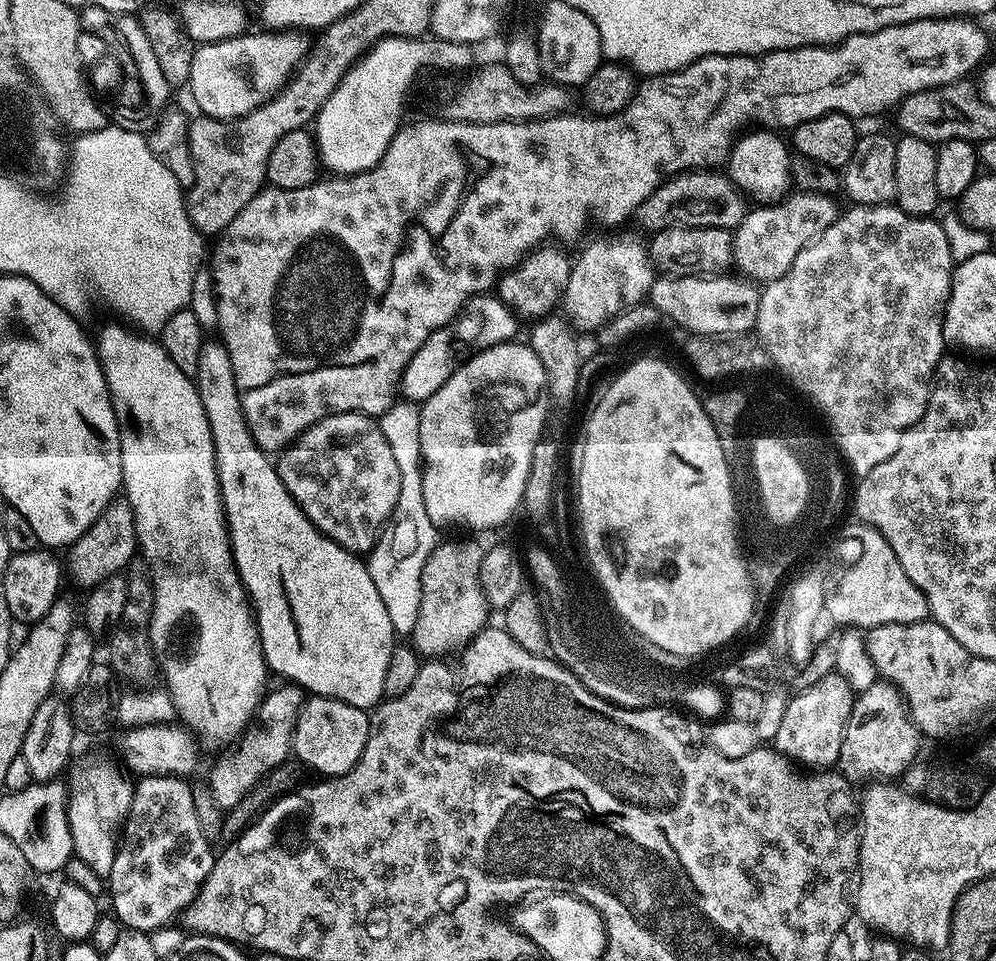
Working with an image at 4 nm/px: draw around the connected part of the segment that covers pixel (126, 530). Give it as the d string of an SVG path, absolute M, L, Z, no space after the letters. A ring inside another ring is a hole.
M127 499L111 500L106 510L98 514L96 521L71 544L67 552L67 579L69 576L78 587L84 588L83 590L90 590L98 582L123 573L133 563L132 555L135 557L138 552L134 510L128 505Z

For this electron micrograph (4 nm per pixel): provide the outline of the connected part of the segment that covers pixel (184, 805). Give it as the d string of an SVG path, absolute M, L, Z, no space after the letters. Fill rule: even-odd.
M146 774L140 781L137 779L128 818L122 825L122 835L116 846L114 866L106 878L106 892L112 895L111 911L116 919L125 929L152 934L171 916L183 913L210 874L214 859L212 848L213 845L202 834L202 826L198 826L192 784L187 779L173 774Z

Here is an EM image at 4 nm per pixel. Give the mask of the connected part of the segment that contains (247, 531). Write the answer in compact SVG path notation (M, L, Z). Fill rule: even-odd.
M205 339L198 354L194 383L202 410L206 410L210 422L232 557L258 621L264 660L275 675L277 672L285 681L300 685L305 693L329 696L355 708L375 709L385 699L386 665L390 663L394 633L390 614L386 614L386 606L374 587L374 578L370 578L367 563L315 528L294 498L290 498L286 486L282 486L282 478L278 478L269 453L256 447L242 414L238 386L234 382L234 362L230 362L230 354L219 339Z

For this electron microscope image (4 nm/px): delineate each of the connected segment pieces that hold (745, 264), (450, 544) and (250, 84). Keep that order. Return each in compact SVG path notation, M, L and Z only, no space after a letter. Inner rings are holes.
M793 191L779 204L765 204L745 211L742 222L732 232L732 262L741 277L752 282L782 278L800 251L835 222L835 199L818 193Z
M448 540L437 543L436 548L426 558L426 566L422 570L422 602L418 606L418 620L414 622L414 630L410 637L411 647L424 658L444 658L447 652L459 653L468 647L472 639L483 632L488 620L489 597L484 595L480 585L480 567L485 549L479 548L472 540Z
M263 30L257 36L245 34L229 40L220 40L216 44L201 44L196 48L194 62L190 66L190 78L186 85L187 91L192 91L192 100L200 107L205 116L216 120L235 120L238 116L250 114L256 108L261 108L267 100L272 99L290 77L300 67L310 51L309 41L304 41L296 30Z

